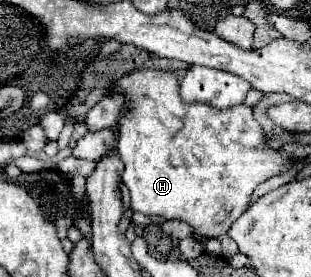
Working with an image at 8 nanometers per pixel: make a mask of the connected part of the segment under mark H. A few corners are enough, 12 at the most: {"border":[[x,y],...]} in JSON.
{"border":[[134,70],[118,150],[130,208],[228,236],[294,156],[250,106],[186,106]]}

